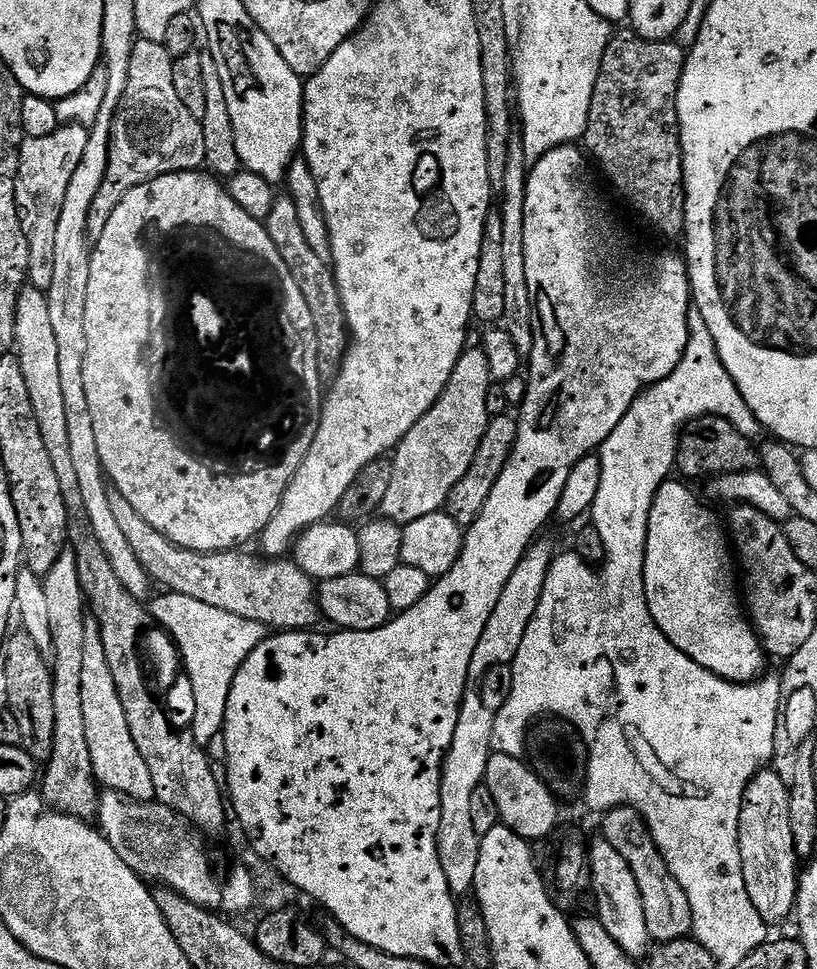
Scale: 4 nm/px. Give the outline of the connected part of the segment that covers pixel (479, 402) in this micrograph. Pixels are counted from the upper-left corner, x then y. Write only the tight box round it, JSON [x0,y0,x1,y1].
[378,347,494,526]

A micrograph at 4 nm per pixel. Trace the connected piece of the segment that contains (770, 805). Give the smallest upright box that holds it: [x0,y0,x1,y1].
[738,770,798,924]

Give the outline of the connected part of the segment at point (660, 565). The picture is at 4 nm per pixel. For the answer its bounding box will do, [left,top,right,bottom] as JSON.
[644,478,766,684]

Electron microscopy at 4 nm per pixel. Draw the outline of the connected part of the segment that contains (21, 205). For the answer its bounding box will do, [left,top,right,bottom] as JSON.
[16,160,66,290]

